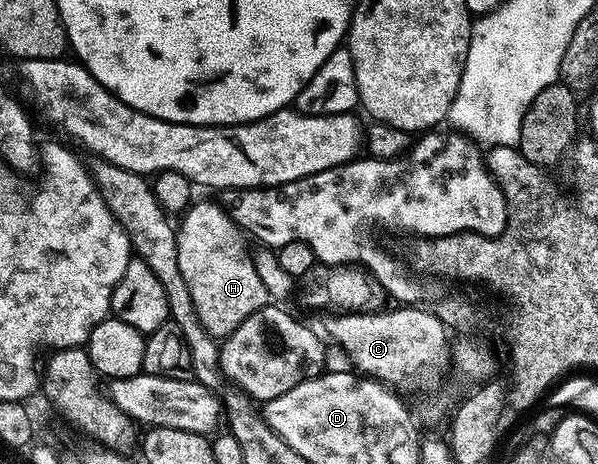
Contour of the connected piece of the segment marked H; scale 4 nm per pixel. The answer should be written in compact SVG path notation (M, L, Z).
M191 202L177 224L178 260L180 273L184 273L184 282L188 285L188 293L192 293L192 305L196 305L198 320L204 325L209 335L225 337L231 335L242 321L245 321L268 303L264 289L264 281L254 264L255 256L250 255L250 243L245 231L239 227L233 214L226 211L218 203Z

